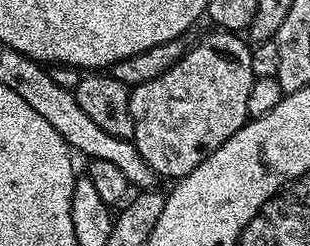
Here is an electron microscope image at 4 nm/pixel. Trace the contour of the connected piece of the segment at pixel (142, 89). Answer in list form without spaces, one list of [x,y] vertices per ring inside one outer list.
[[[211,32],[215,33],[201,38],[191,50],[187,49],[164,74],[131,89],[129,111],[133,115],[133,140],[137,151],[141,151],[141,158],[160,178],[178,179],[189,175],[249,120],[249,91],[256,79],[251,58],[252,46],[246,40],[243,42],[238,32]]]

